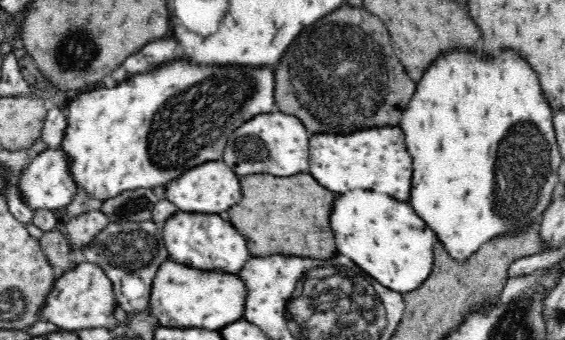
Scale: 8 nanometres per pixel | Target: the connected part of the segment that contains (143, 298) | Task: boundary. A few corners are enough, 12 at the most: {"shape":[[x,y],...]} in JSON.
{"shape":[[152,220],[112,223],[77,250],[127,313],[149,307],[168,259]]}

